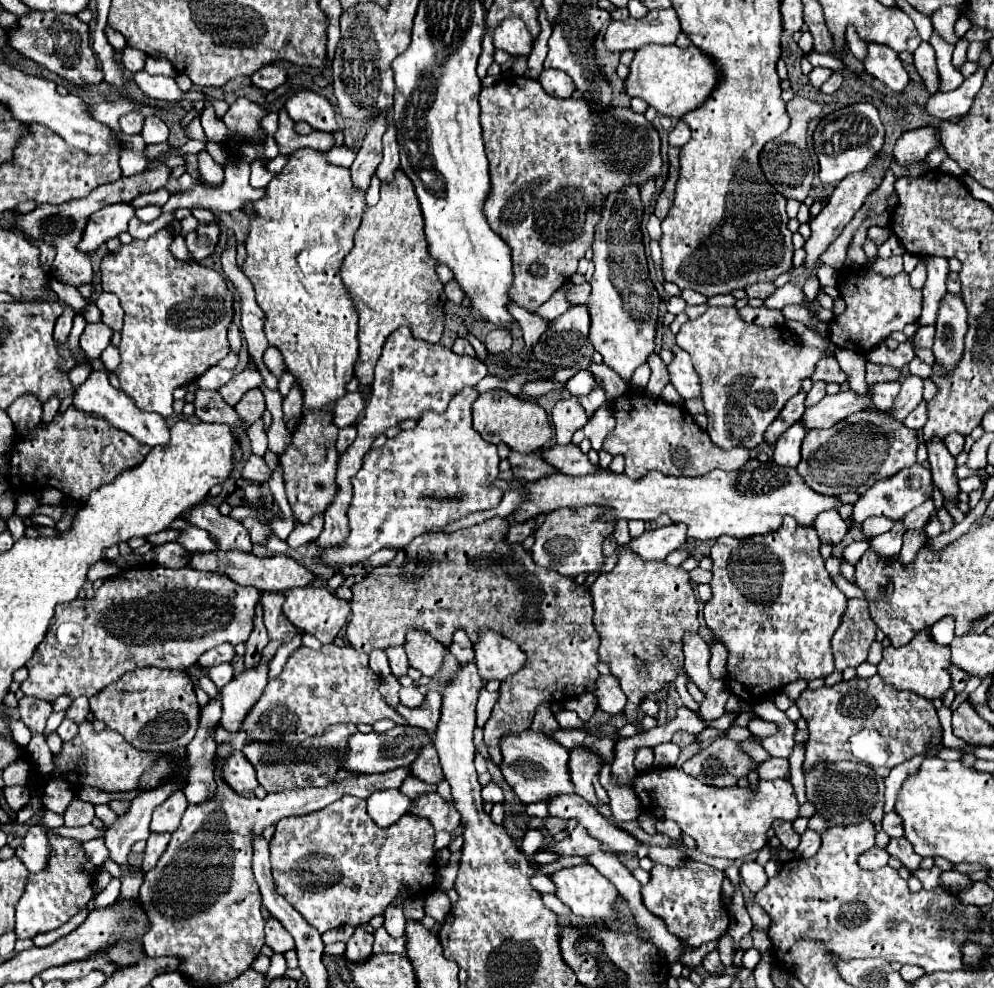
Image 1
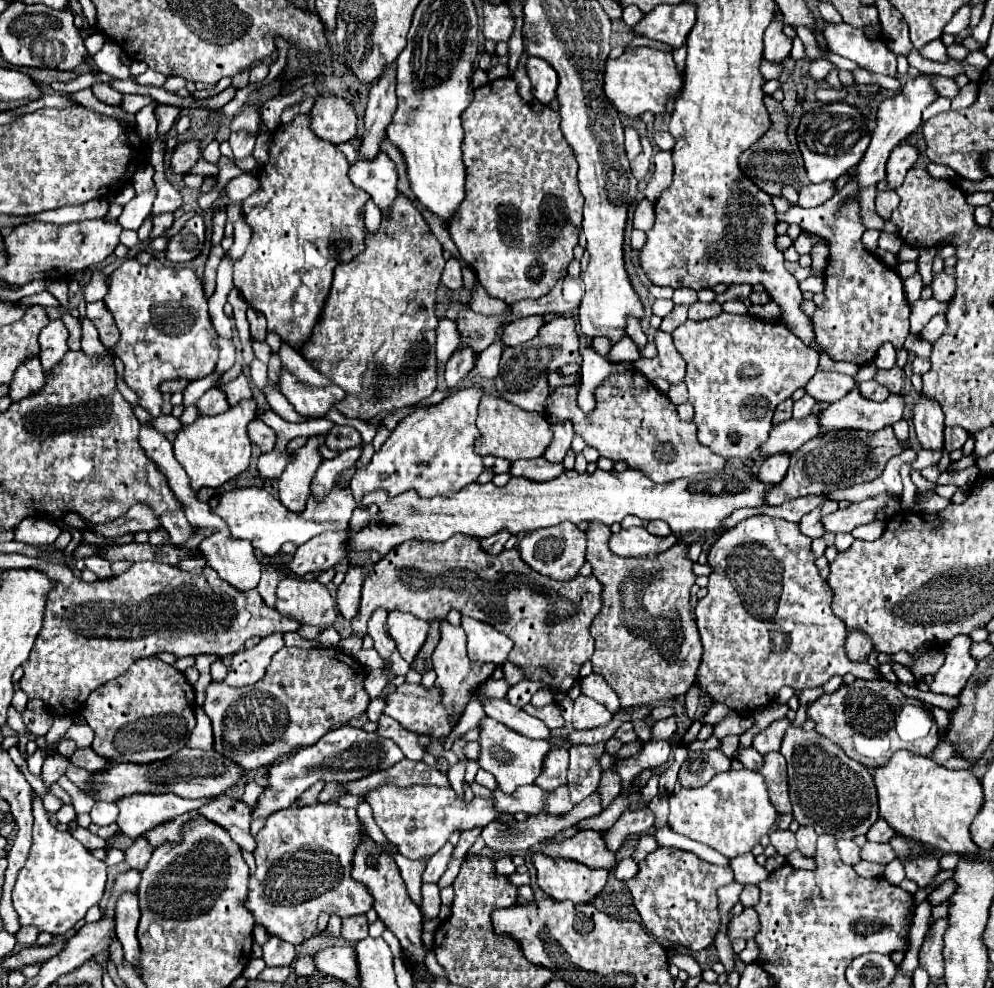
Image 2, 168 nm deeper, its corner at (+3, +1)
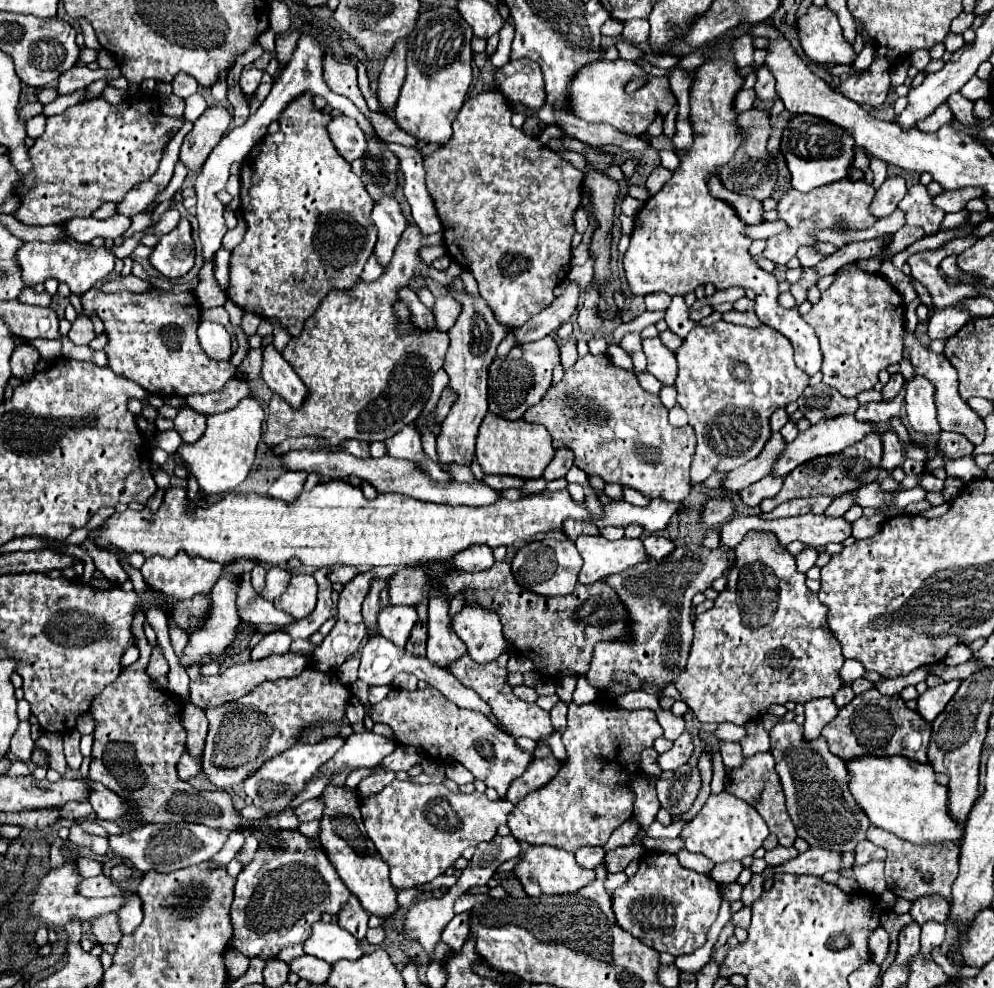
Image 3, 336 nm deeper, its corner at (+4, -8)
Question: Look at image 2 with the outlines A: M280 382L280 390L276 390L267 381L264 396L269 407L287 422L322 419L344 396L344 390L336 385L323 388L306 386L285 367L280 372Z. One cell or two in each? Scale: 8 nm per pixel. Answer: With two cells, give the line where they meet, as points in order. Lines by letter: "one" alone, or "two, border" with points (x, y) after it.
A: two, border (279, 391), (295, 412), (305, 419)

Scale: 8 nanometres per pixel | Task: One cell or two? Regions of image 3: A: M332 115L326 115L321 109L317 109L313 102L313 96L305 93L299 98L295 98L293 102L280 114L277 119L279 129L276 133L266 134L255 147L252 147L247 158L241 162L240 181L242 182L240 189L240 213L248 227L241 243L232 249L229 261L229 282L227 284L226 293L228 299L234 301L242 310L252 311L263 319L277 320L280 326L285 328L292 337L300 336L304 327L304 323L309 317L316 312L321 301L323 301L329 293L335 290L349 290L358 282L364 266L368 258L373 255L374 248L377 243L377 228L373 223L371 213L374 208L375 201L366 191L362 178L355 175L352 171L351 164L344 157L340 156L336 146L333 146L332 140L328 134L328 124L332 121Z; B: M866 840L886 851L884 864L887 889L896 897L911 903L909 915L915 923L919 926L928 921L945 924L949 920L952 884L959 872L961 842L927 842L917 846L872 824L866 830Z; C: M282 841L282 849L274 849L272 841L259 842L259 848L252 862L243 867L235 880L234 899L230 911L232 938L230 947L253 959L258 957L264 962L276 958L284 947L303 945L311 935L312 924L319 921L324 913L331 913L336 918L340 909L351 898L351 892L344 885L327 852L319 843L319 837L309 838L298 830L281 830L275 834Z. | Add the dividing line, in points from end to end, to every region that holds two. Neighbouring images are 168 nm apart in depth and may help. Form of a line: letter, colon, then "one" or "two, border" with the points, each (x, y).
A: one
B: two, border (949, 902), (937, 894), (930, 894), (918, 898), (911, 904)
C: one

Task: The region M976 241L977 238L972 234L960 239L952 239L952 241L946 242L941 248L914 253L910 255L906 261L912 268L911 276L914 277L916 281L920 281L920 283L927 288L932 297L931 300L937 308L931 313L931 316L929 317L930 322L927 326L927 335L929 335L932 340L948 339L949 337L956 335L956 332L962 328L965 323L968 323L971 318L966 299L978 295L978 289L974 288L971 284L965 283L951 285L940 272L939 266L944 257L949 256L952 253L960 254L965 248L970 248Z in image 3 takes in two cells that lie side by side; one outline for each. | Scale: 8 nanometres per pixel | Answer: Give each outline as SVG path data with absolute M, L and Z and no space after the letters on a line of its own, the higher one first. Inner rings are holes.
M971 234L960 239L952 239L941 248L932 251L920 251L920 253L917 252L908 257L906 263L912 268L911 276L927 288L937 310L943 310L944 307L966 301L967 298L978 295L978 289L971 284L951 285L939 270L944 257L952 253L960 254L976 241L977 238Z
M961 301L951 306L944 307L943 310L934 310L929 317L927 335L932 340L948 339L968 323L970 320L970 311L967 308L966 301Z

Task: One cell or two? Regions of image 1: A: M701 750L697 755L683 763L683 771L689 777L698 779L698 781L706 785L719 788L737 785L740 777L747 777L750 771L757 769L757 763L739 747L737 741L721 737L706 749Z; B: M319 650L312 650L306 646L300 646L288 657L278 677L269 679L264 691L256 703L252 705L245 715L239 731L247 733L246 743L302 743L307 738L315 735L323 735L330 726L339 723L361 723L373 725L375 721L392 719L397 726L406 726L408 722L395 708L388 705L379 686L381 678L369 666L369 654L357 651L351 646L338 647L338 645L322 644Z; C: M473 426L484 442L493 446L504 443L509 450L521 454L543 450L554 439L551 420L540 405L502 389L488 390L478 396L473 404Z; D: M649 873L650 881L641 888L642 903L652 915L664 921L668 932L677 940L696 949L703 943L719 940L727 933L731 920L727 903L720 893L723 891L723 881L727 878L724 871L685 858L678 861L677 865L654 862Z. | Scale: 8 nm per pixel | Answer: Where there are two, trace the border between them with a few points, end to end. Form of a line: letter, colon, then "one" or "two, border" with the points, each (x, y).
A: one
B: one
C: one
D: one

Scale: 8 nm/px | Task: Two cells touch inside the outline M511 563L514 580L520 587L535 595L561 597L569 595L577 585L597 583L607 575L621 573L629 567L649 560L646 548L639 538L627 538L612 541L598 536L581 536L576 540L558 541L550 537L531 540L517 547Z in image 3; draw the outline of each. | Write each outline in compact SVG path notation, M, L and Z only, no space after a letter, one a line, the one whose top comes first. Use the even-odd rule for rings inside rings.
M581 536L573 540L583 564L578 582L584 585L597 583L607 575L621 573L629 567L649 560L646 548L639 538L612 541L598 536Z
M541 537L539 540L531 540L517 549L518 552L512 559L511 572L514 580L526 591L544 597L561 597L569 595L577 585L583 561L573 540L558 541L550 539L550 537Z

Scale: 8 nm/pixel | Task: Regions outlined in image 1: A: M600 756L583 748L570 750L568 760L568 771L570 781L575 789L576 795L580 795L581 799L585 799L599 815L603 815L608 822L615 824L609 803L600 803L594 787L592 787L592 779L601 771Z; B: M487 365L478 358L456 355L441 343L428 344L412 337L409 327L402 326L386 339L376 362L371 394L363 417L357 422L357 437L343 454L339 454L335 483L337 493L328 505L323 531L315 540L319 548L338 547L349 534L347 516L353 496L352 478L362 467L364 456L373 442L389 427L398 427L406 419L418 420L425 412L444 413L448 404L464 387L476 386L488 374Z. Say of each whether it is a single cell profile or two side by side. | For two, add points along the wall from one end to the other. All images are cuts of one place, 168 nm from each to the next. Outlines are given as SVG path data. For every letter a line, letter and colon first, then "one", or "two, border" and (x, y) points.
A: one
B: one

